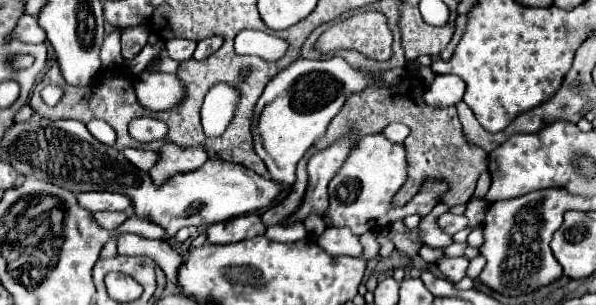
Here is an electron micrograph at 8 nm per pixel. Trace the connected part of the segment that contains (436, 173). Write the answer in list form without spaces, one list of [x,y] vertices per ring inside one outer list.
[[[405,77],[392,86],[394,87],[374,83],[374,85],[366,87],[364,91],[352,93],[346,99],[344,107],[330,122],[323,139],[316,143],[314,147],[311,147],[298,163],[296,183],[292,185],[290,193],[280,201],[280,205],[270,207],[266,213],[262,213],[262,221],[268,227],[284,221],[300,205],[300,199],[302,199],[302,195],[306,191],[306,185],[308,185],[308,173],[306,173],[308,159],[327,148],[334,141],[338,141],[340,137],[344,137],[350,127],[354,127],[354,135],[358,139],[364,137],[364,135],[378,133],[388,123],[404,123],[404,125],[410,127],[410,135],[404,141],[406,161],[408,161],[408,179],[400,187],[400,191],[394,195],[394,199],[392,199],[394,207],[404,207],[418,193],[422,181],[428,179],[428,177],[444,179],[444,181],[450,183],[450,191],[442,199],[450,207],[458,205],[458,203],[468,203],[468,199],[472,199],[480,173],[488,169],[488,155],[486,155],[484,149],[480,149],[480,147],[476,147],[474,143],[468,141],[468,137],[466,137],[466,133],[462,129],[462,123],[458,119],[456,107],[452,107],[452,109],[430,107],[423,99],[425,86],[418,77]]]

